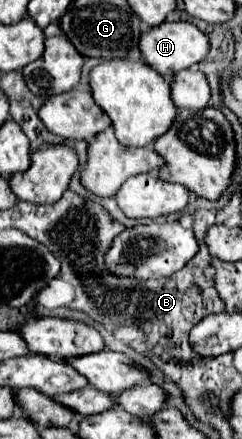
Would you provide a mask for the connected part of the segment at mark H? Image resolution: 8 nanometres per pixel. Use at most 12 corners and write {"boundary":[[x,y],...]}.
{"boundary":[[189,21],[157,25],[139,41],[163,77],[207,57],[209,39]]}

